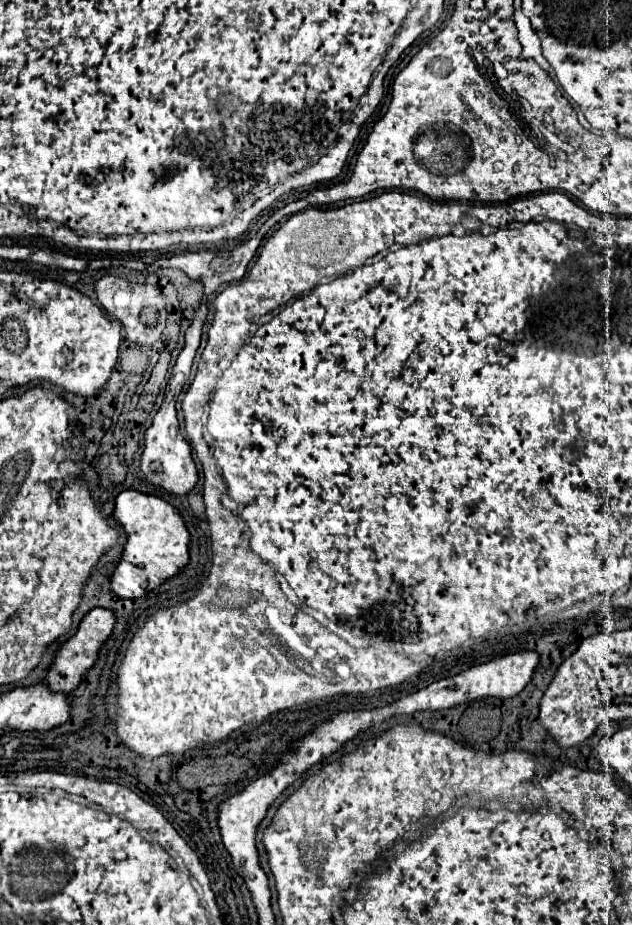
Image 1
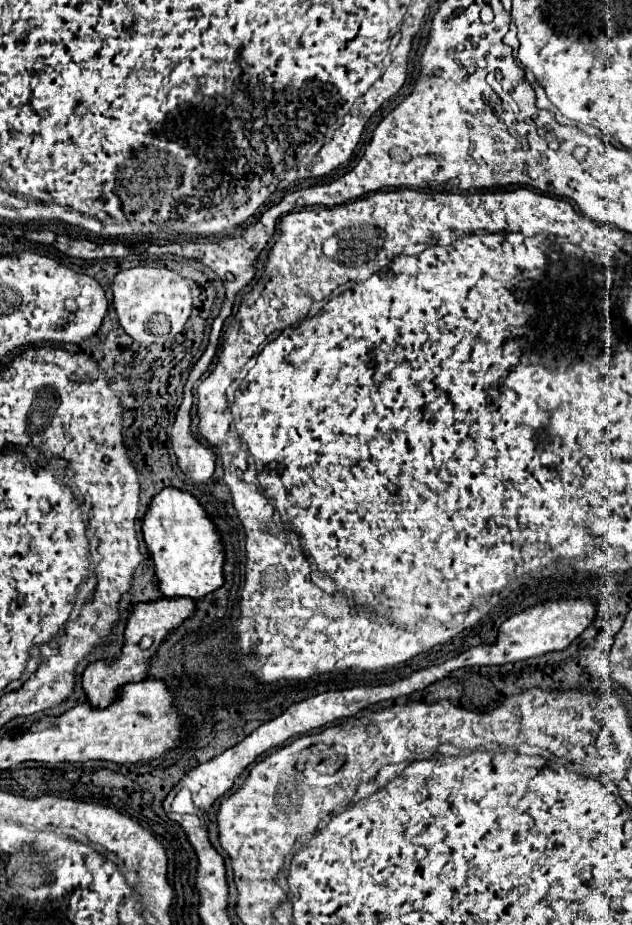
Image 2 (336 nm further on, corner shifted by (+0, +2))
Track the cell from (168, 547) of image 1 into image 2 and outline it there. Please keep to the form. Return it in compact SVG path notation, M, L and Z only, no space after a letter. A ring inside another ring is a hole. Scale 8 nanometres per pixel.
M176 487L160 491L150 503L142 523L142 533L156 565L156 579L162 595L200 599L224 585L222 567L226 555L220 531L200 501L188 491Z

